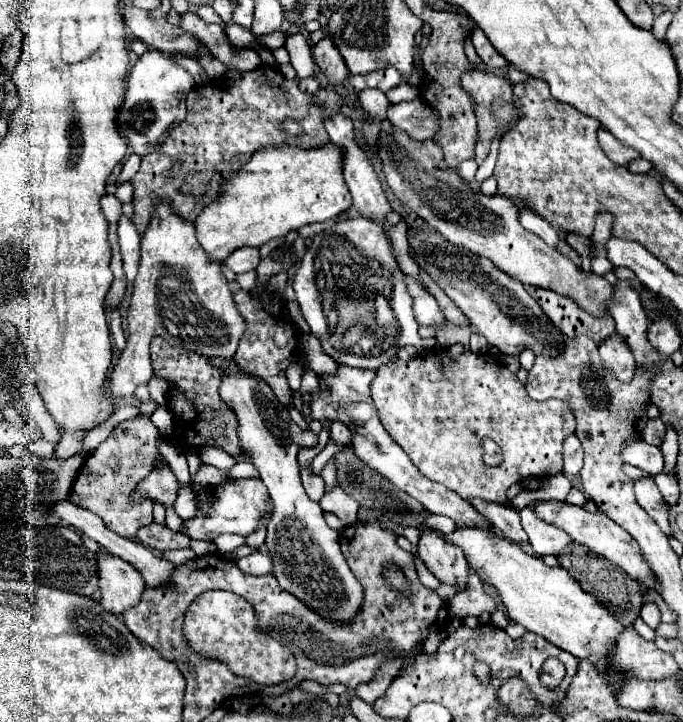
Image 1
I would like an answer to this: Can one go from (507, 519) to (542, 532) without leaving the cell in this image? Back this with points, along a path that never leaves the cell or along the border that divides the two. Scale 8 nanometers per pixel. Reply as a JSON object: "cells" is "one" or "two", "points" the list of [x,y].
{"cells":"two","points":[[518,510],[521,518],[521,525],[523,526],[523,529],[526,531],[526,534],[528,535],[528,541]]}

